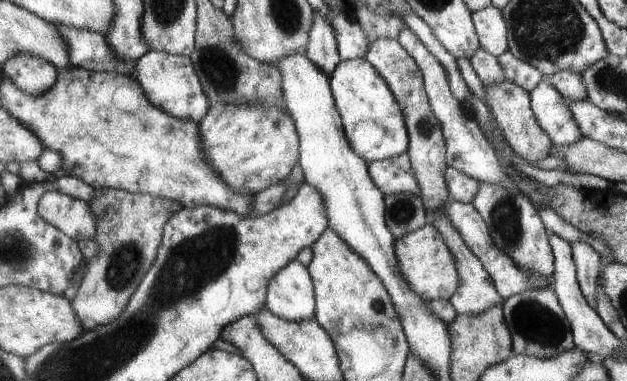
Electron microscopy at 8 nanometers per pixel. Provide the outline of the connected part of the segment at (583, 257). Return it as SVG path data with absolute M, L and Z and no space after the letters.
M586 242L570 243L570 245L581 292L589 306L596 310L597 283L601 264L603 264L602 258Z

